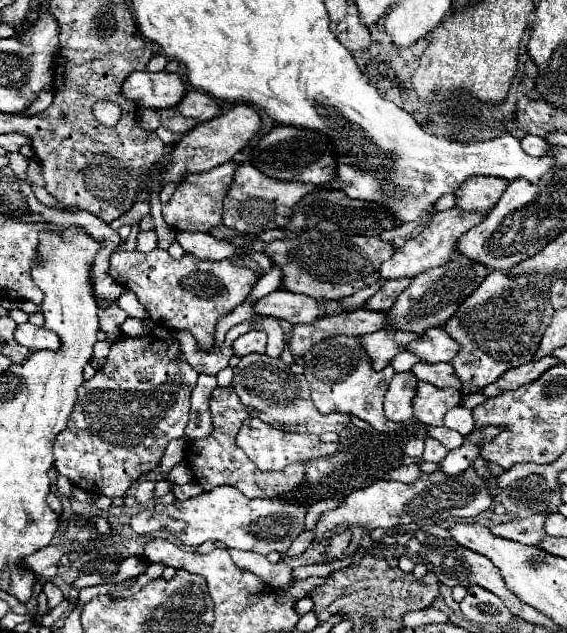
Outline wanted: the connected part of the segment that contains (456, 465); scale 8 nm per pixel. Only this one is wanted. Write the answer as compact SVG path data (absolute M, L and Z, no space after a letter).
M479 430L479 432L473 432L465 438L463 446L451 450L447 454L447 458L439 464L439 468L447 474L447 476L457 476L457 474L463 474L471 462L475 462L475 458L479 456L479 446L483 442L487 442L487 438L493 438L493 434L497 434L499 430Z

